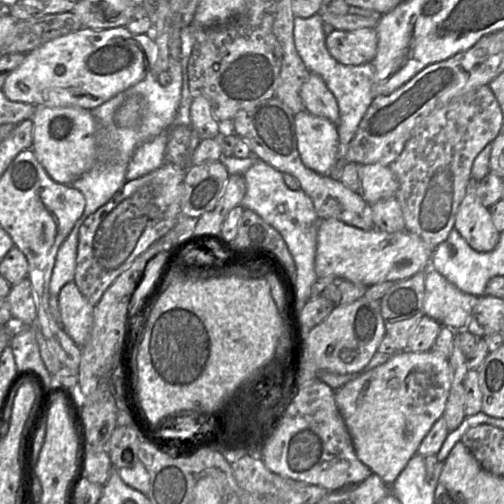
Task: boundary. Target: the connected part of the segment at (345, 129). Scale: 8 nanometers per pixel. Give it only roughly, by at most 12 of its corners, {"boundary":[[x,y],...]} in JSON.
{"boundary":[[320,13],[295,16],[294,44],[336,98],[343,150],[374,98],[374,65],[326,48]]}

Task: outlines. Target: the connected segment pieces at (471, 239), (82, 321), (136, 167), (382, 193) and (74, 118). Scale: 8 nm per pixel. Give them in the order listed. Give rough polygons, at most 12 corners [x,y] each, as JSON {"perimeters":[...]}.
{"perimeters":[[[471,178],[454,229],[473,250],[487,253],[500,232]],[[74,281],[58,301],[64,330],[83,347],[92,330],[95,305]],[[168,130],[140,145],[126,181],[160,168],[166,161]],[[358,164],[361,195],[370,205],[395,197],[389,166]],[[37,106],[31,150],[55,182],[93,167],[91,110]]]}

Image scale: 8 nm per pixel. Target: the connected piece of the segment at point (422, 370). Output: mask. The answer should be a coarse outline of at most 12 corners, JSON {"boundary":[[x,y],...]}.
{"boundary":[[400,351],[335,390],[358,459],[391,486],[443,417],[451,367]]}

